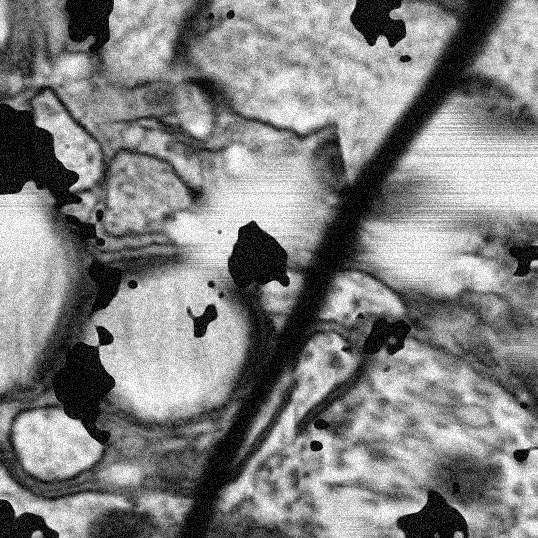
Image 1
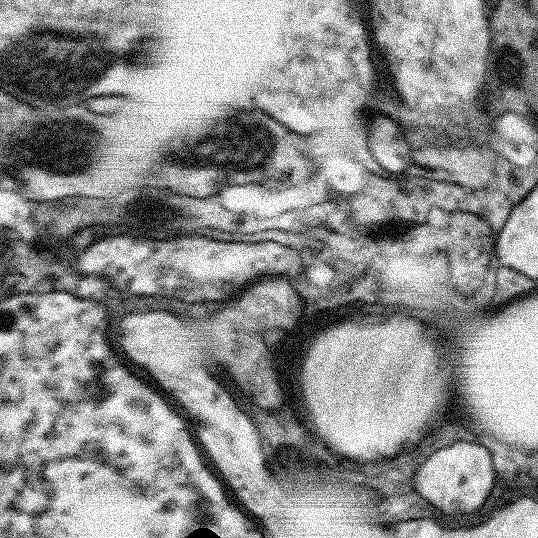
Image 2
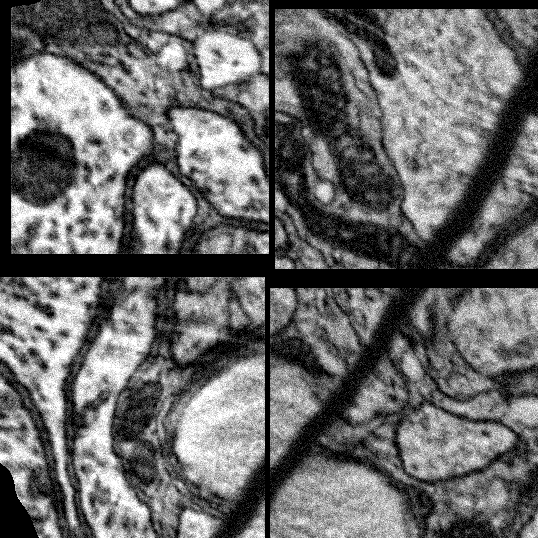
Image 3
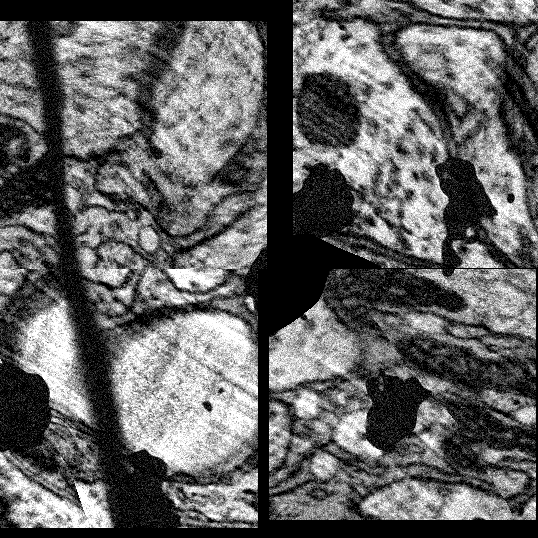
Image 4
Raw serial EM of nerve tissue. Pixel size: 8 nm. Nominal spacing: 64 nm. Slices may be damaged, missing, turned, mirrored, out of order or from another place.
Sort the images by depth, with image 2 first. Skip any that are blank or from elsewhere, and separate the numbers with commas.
2, 1, 3, 4

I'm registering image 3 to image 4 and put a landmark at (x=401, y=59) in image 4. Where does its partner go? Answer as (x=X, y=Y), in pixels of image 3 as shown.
(x=130, y=182)

